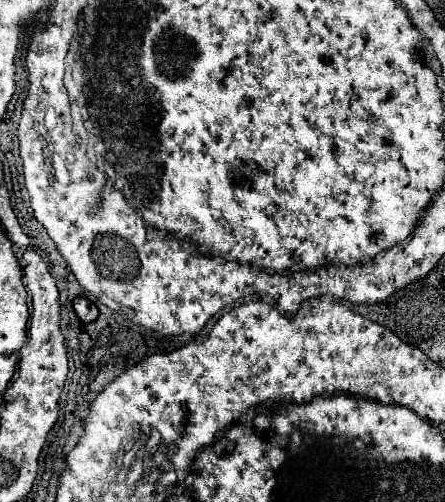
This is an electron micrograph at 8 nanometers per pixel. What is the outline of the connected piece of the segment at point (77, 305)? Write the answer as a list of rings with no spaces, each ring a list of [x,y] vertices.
[[[75,297],[75,299],[73,299],[73,309],[75,309],[77,317],[79,317],[83,323],[91,323],[91,321],[99,315],[95,303],[91,303],[87,297]]]

